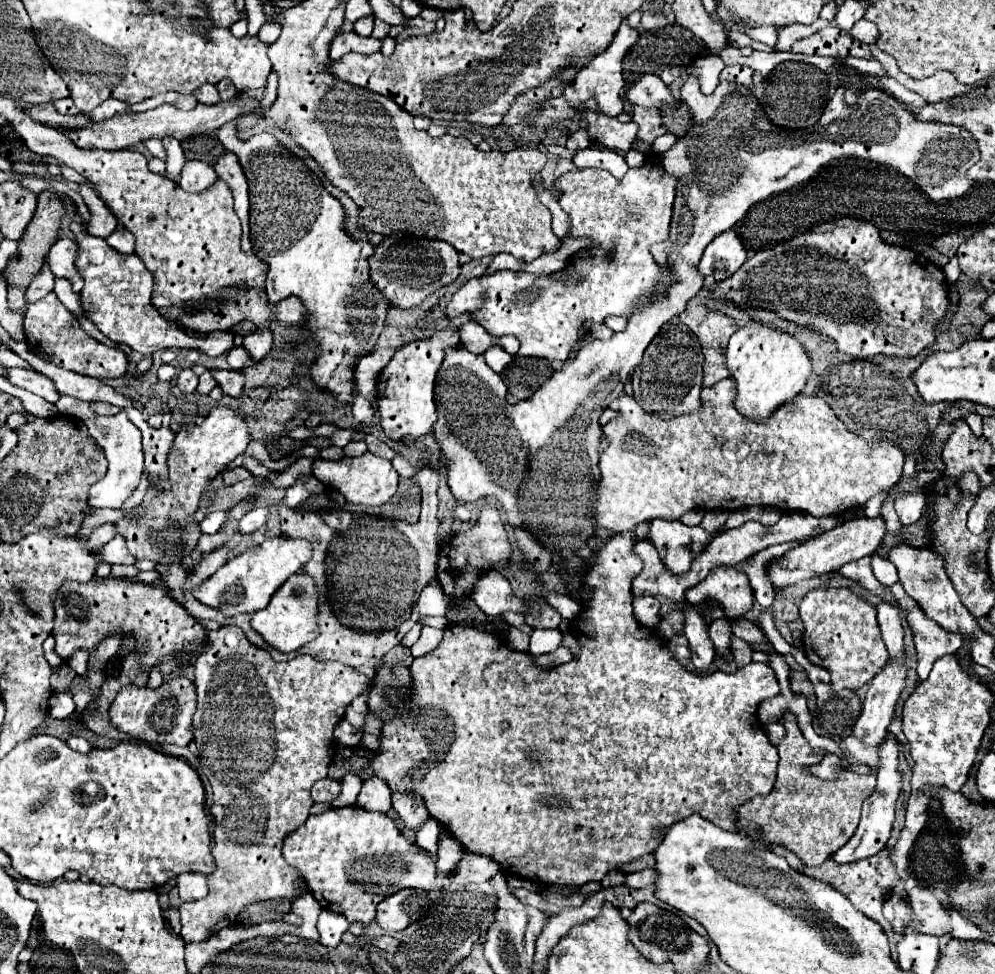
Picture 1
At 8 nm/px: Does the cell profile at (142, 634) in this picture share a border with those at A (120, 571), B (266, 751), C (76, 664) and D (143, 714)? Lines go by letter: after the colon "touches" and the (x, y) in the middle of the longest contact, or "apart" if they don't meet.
A: touches (121, 578)
B: touches (204, 647)
C: touches (80, 649)
D: touches (174, 674)

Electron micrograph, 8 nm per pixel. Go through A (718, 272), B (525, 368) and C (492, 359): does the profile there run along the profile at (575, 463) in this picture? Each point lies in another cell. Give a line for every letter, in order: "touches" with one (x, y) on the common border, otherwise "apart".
A: touches (704, 250)
B: touches (520, 400)
C: touches (489, 366)

